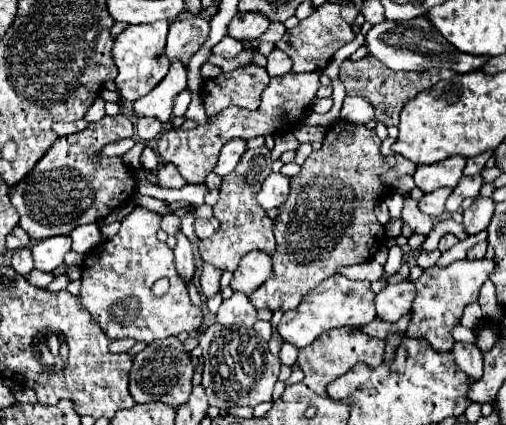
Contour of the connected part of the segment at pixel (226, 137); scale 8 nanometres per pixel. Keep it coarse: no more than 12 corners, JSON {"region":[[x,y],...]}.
{"region":[[319,72],[271,78],[257,112],[229,106],[193,130],[161,134],[157,152],[203,184],[233,138],[297,128]]}

